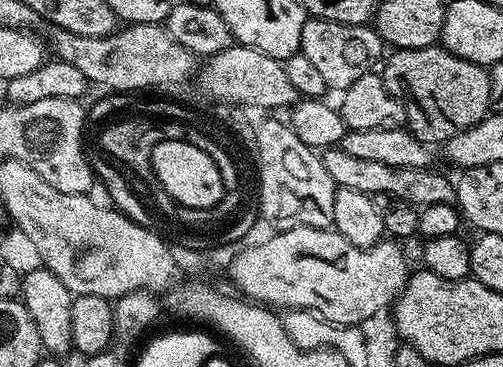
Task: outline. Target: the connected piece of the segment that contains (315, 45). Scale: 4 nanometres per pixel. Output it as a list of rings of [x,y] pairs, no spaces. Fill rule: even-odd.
[[[308,18],[302,26],[300,52],[306,54],[306,59],[321,72],[329,90],[343,90],[350,86],[350,82],[362,78],[362,74],[373,71],[381,63],[386,45],[375,27],[368,24],[343,24]]]

